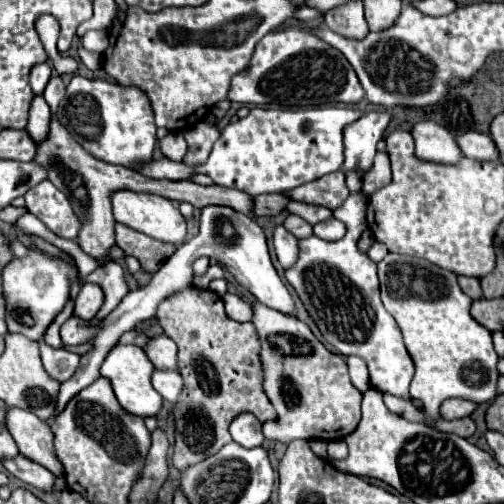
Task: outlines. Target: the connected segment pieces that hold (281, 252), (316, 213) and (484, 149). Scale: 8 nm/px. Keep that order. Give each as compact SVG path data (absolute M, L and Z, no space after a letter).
M278 225L274 229L274 249L276 249L276 257L280 261L280 265L286 269L290 265L294 265L296 261L296 253L298 253L298 239L284 229L284 225Z
M288 201L286 205L286 211L288 213L294 213L294 215L300 215L302 219L306 219L310 225L316 225L324 219L330 219L332 211L326 209L326 207L316 207L316 205L304 205L304 203L296 203L296 201Z
M464 131L456 135L456 143L462 151L462 155L476 159L476 161L496 161L498 149L494 149L494 141L490 141L488 135L478 133L478 131Z

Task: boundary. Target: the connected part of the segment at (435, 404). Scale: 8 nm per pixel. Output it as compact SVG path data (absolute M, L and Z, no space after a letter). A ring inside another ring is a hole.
M388 253L378 263L378 277L382 303L402 329L404 345L416 365L408 399L384 393L386 407L408 421L428 425L440 417L440 403L448 397L464 397L472 401L494 399L498 355L492 345L492 335L486 327L472 319L472 301L458 287L456 275L432 265L426 259ZM410 399L420 399L424 409L416 409Z

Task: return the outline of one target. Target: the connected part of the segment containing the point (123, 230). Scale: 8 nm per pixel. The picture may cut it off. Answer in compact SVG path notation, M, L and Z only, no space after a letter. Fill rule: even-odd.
M116 223L116 245L124 251L124 255L136 257L146 273L156 273L176 251L176 245L150 239L122 223Z

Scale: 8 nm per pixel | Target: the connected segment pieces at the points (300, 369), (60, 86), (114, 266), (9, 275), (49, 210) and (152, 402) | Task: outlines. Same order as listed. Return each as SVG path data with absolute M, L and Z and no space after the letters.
M254 301L252 305L254 309L254 317L252 323L256 327L258 339L260 339L260 361L262 361L262 369L264 369L264 393L268 395L270 403L274 405L276 413L278 413L278 421L264 425L264 437L266 439L274 439L274 441L282 441L282 443L290 443L294 439L322 439L322 441L334 441L334 439L344 439L346 435L350 435L356 427L358 421L362 417L360 413L360 403L362 403L362 393L350 383L348 377L348 369L346 369L346 361L328 351L310 331L310 327L294 317L286 317L278 311L266 309L262 303Z
M56 75L56 77L52 77L52 79L48 81L46 91L44 91L44 99L46 99L46 103L50 105L50 109L52 109L52 111L58 107L60 99L64 97L64 91L66 91L66 85L62 83L62 79L60 79L58 75Z
M114 261L106 263L104 267L98 267L96 271L92 271L86 277L78 275L78 281L80 283L98 283L106 295L106 301L104 301L100 313L90 321L92 327L94 327L94 323L100 323L128 293L128 285L124 281L124 269Z
M28 251L24 259L14 259L2 271L4 297L6 297L6 323L10 333L22 333L30 339L40 339L50 321L64 309L70 297L70 281L76 279L76 271L66 261L42 251Z
M42 181L26 195L26 209L36 215L52 233L62 239L76 239L78 235L78 217L70 209L68 199L50 183Z
M118 343L108 357L104 359L102 367L100 367L100 375L106 377L112 383L114 395L118 399L118 403L132 415L138 417L154 417L158 415L160 407L162 407L162 397L156 393L156 389L150 383L150 373L152 373L154 365L150 365L150 359L146 357L146 353L138 347L138 345L126 345L126 343Z

